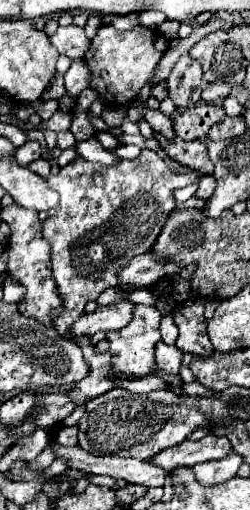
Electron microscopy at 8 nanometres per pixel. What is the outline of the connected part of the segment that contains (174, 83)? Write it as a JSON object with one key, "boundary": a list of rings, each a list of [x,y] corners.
{"boundary":[[[188,54],[182,56],[166,78],[168,96],[174,100],[176,108],[192,108],[198,104],[202,94],[202,66],[194,62]]]}

